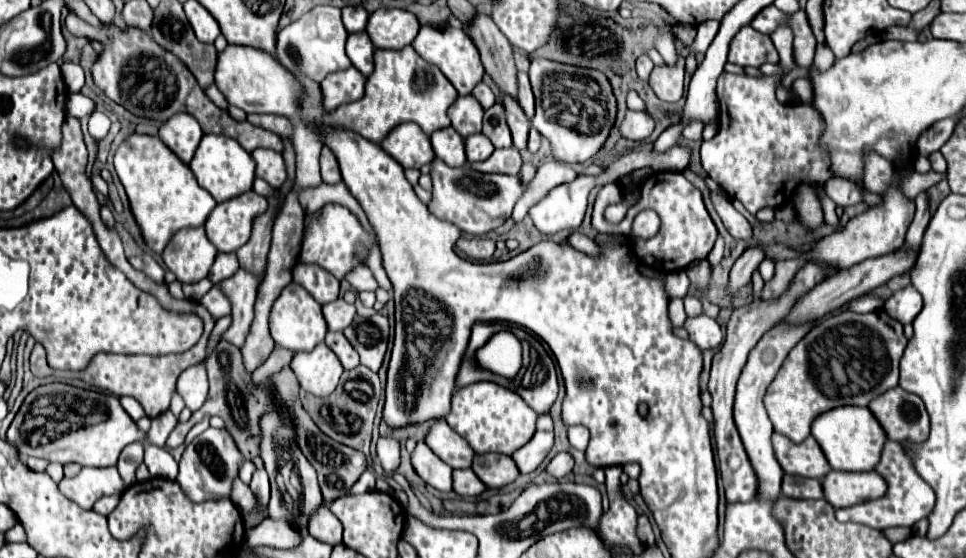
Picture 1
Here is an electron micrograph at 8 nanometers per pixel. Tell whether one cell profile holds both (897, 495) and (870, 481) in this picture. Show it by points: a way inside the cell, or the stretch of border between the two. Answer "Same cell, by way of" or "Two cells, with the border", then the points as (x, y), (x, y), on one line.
Two cells, with the border (835, 508), (853, 507), (866, 501), (884, 497), (888, 492), (887, 478), (882, 477), (876, 470)

